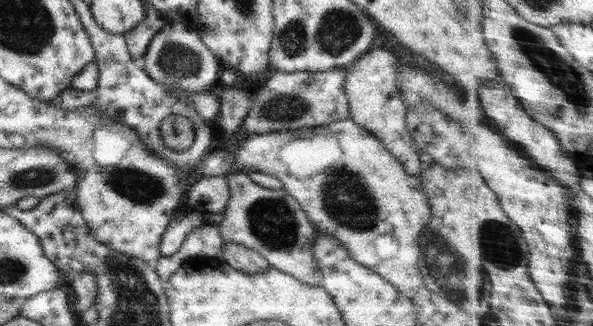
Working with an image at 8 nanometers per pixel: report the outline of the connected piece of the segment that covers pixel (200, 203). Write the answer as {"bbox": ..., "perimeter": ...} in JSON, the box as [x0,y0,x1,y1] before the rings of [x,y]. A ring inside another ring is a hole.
{"bbox":[186,175,230,214],"perimeter":[[[222,175],[200,177],[186,192],[188,206],[200,214],[216,214],[225,210],[230,198],[228,182]]]}

